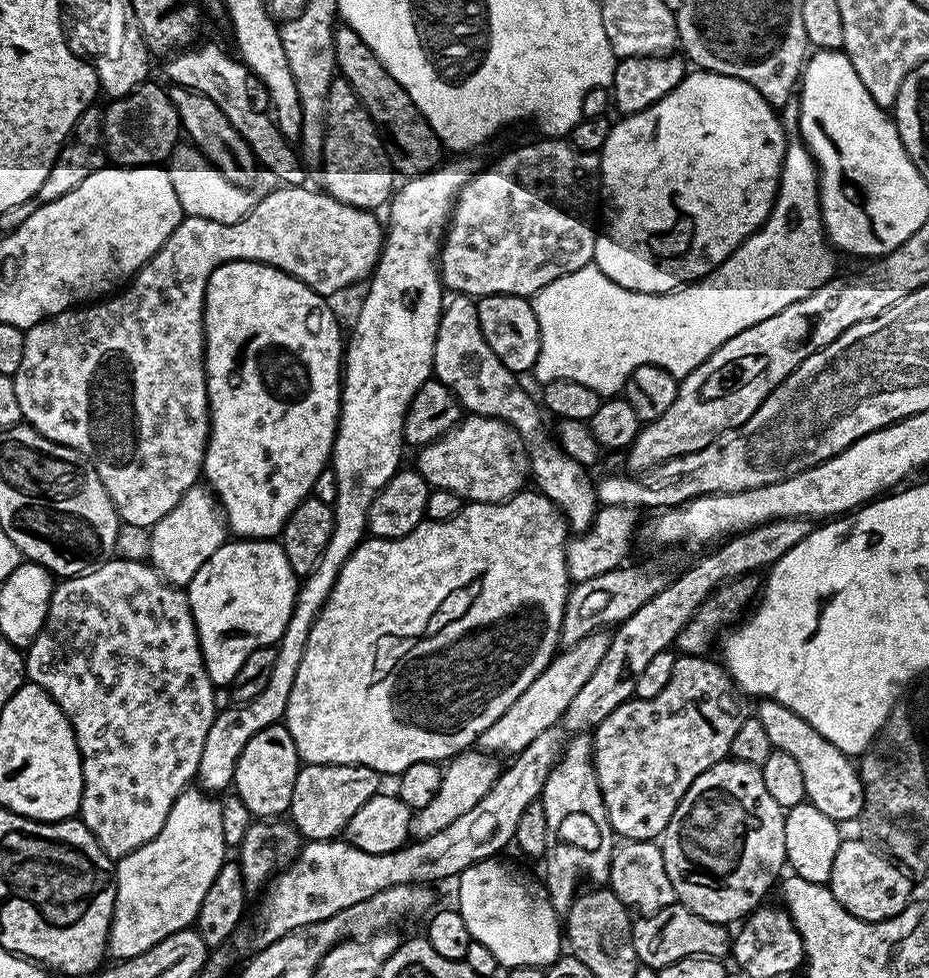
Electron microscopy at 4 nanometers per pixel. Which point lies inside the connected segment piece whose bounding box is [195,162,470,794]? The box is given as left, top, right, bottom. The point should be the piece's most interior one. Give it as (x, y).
(389, 357)

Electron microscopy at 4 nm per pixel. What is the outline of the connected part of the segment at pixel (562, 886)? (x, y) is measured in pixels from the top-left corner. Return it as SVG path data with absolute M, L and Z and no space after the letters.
M576 734L565 743L559 760L544 783L542 803L546 810L548 831L548 845L542 857L542 888L557 913L564 914L577 899L576 887L580 880L588 879L602 886L607 885L612 865L614 833L602 802L602 790L598 786L596 767L592 761L591 735Z

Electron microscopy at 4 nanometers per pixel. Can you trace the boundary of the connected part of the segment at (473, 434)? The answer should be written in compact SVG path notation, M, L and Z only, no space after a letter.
M465 415L442 438L427 444L425 448L415 453L414 467L422 474L422 478L428 483L429 489L450 490L461 498L467 498L474 504L501 504L504 500L515 496L521 491L523 480L526 480L526 472L516 461L516 452L512 449L513 433L502 420L494 420L485 416Z

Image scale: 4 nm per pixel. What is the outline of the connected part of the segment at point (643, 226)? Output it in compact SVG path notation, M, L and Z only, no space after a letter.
M692 70L682 78L682 82L678 82L678 86L674 86L674 90L670 90L670 94L658 98L658 102L651 104L646 110L617 119L599 153L602 188L606 196L608 192L613 206L616 207L616 213L613 214L608 229L605 232L603 229L602 234L596 238L594 263L600 267L602 274L618 282L618 286L635 292L673 292L691 281L703 280L705 276L710 275L747 236L754 234L764 225L772 209L772 203L776 200L784 151L788 145L784 128L776 116L779 116L777 109L768 104L766 98L762 98L762 94L754 90L754 86L733 76Z

